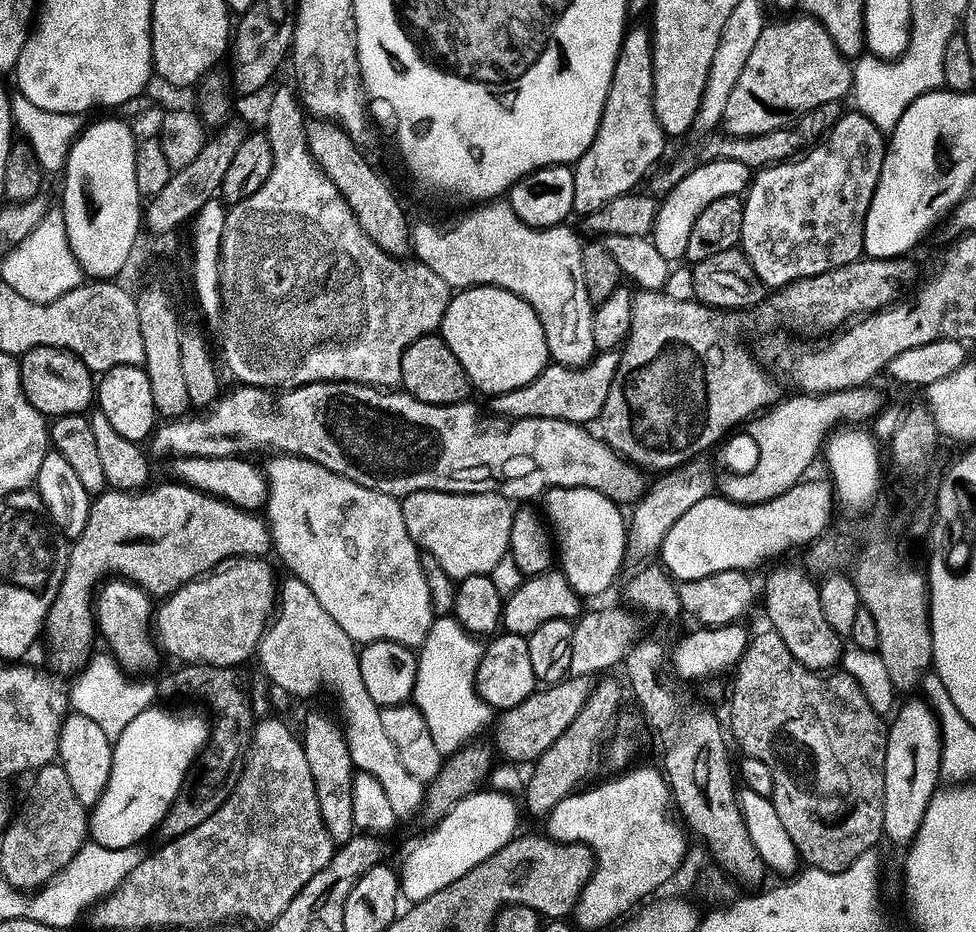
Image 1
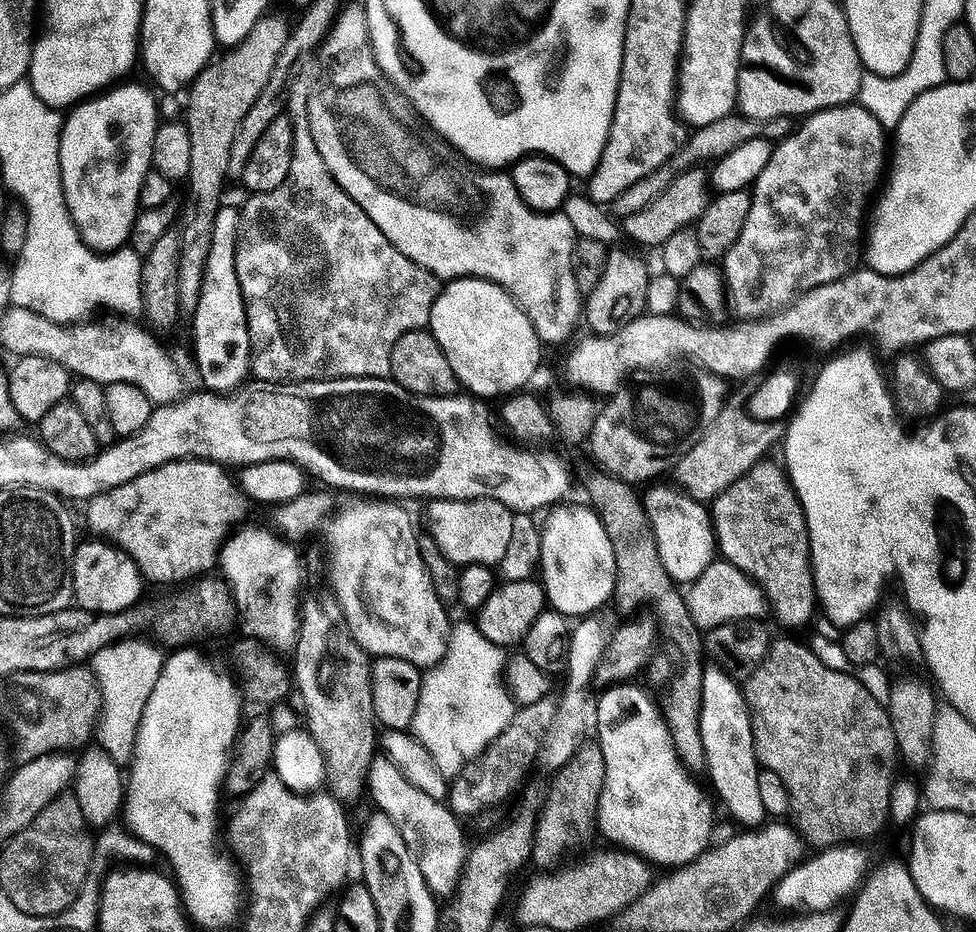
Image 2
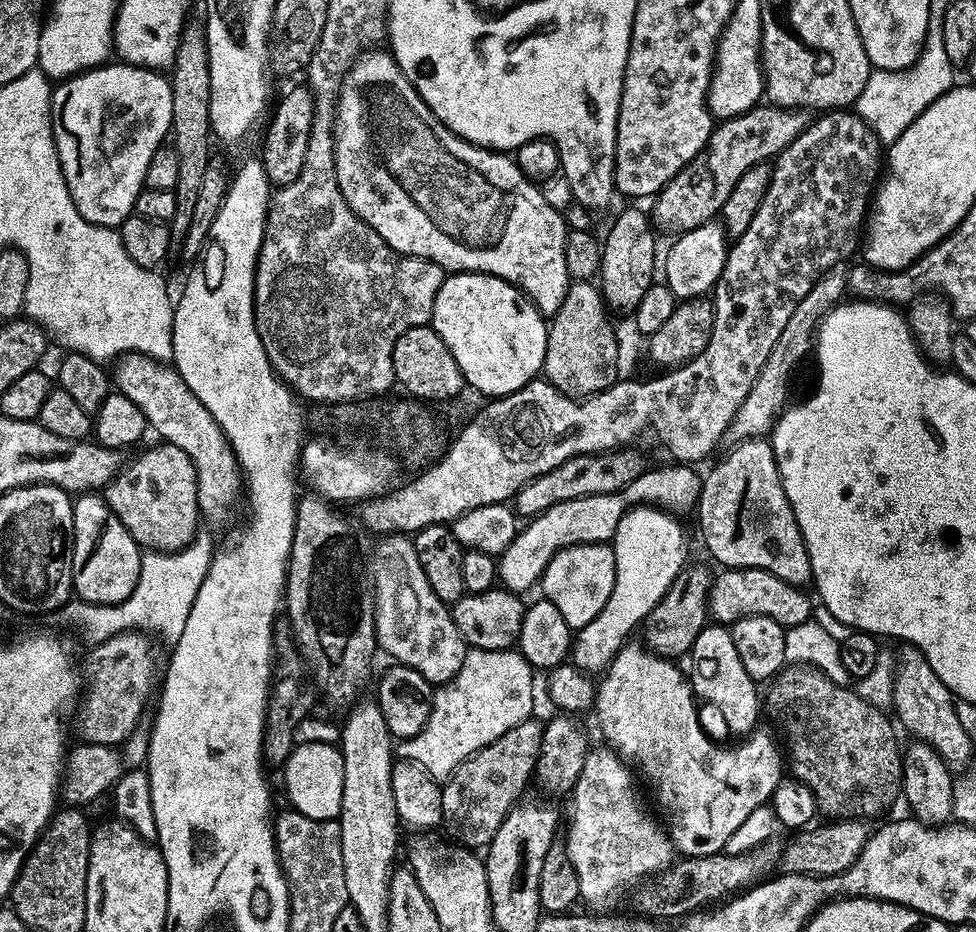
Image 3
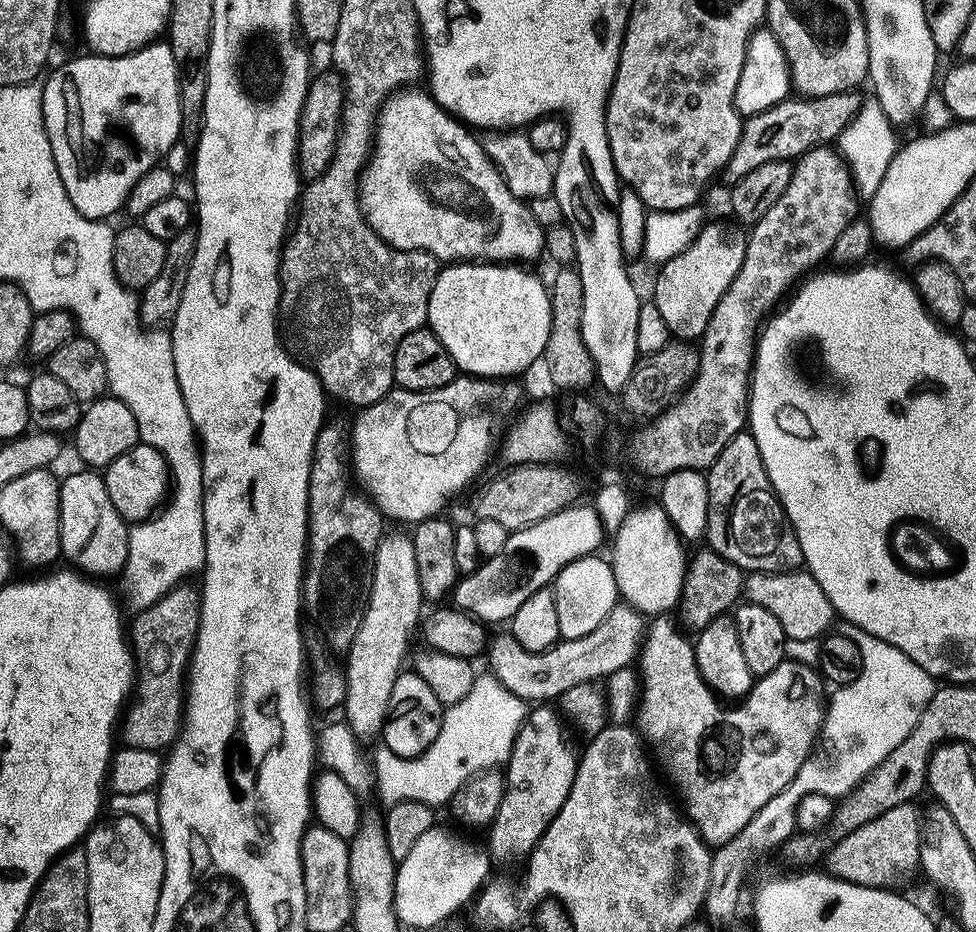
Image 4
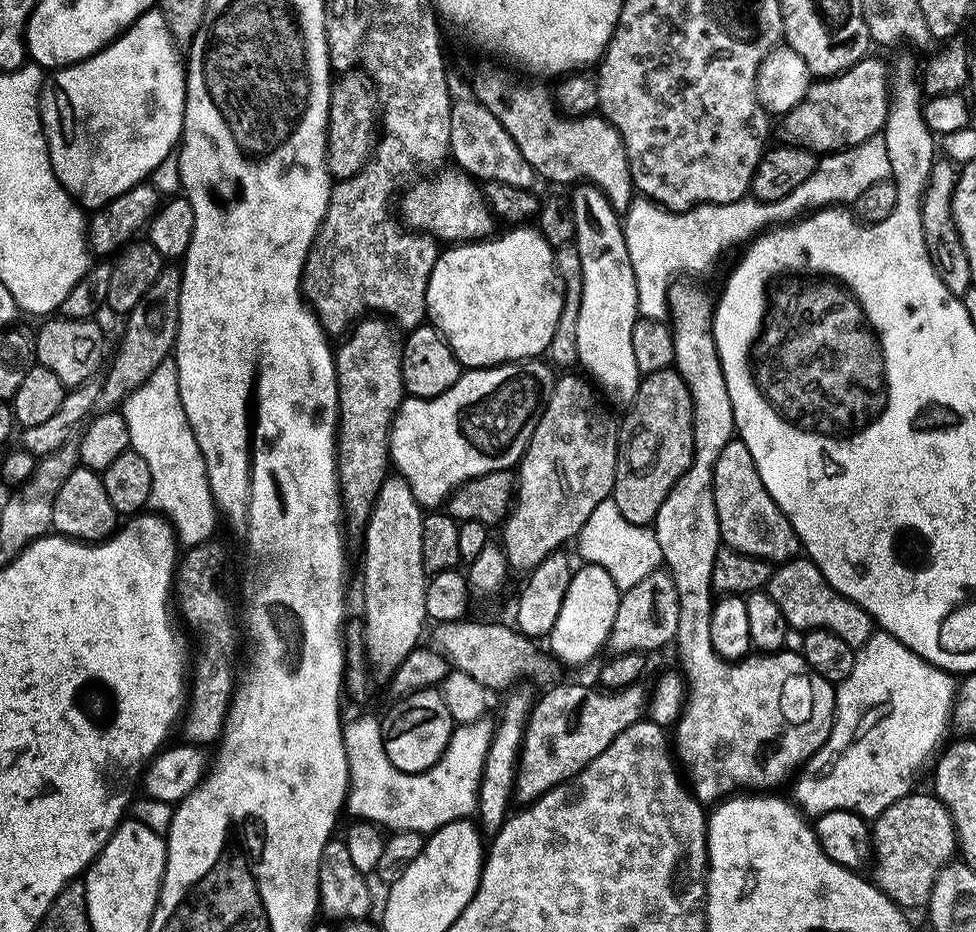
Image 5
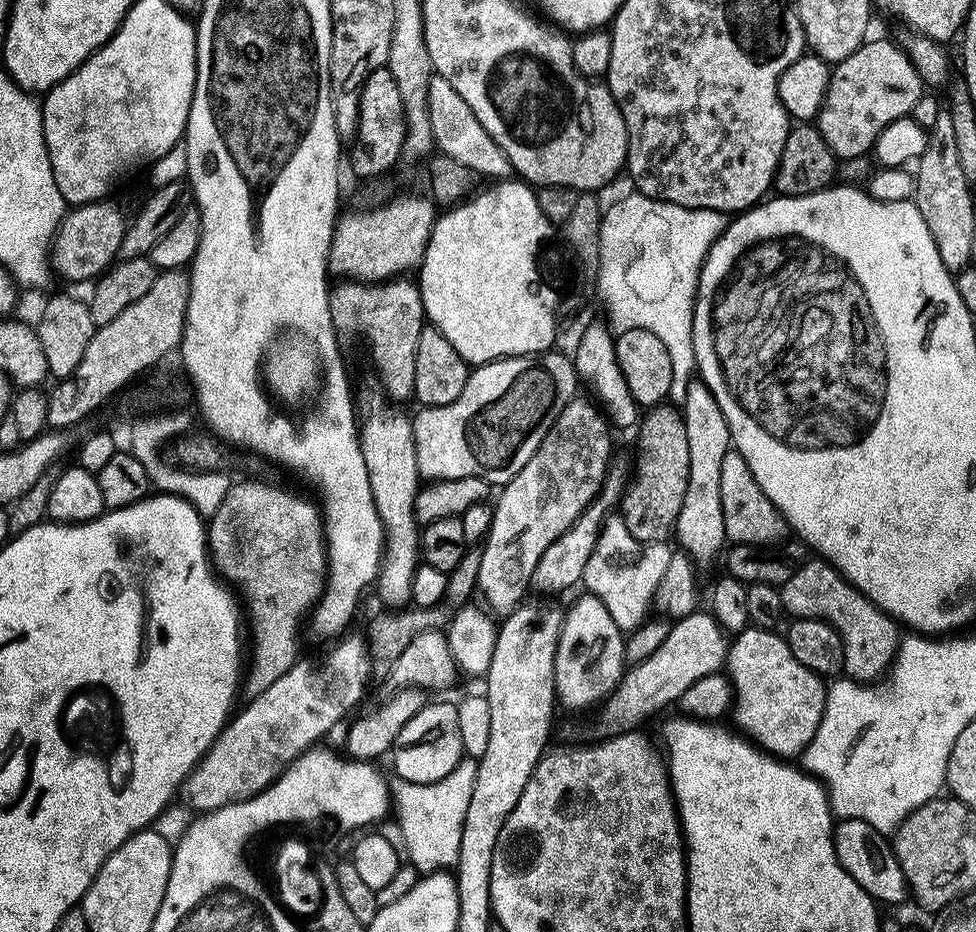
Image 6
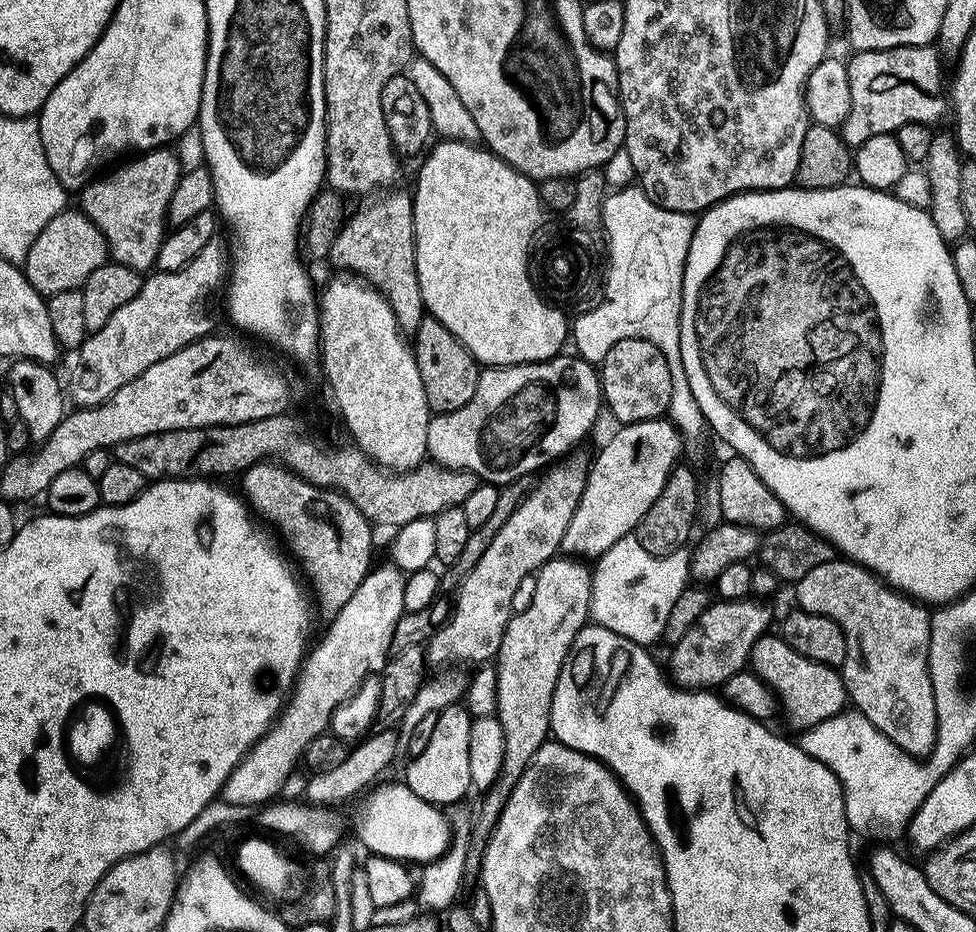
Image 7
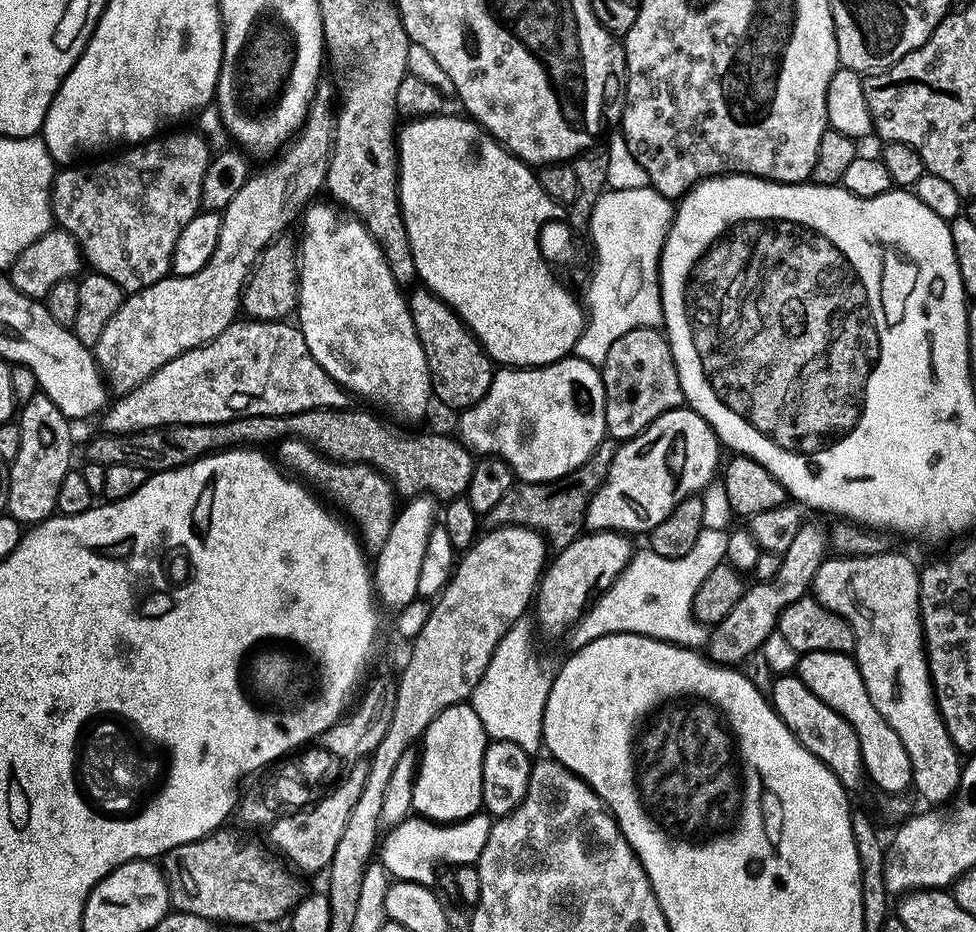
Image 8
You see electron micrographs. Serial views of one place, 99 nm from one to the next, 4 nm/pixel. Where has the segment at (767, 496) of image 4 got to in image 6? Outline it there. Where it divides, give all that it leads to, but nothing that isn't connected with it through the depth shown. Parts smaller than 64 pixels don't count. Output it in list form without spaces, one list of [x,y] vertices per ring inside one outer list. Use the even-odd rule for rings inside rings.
[[[735,450],[728,452],[722,461],[722,514],[726,518],[728,540],[733,545],[771,548],[783,545],[783,540],[790,536],[788,519],[766,498],[766,490],[754,478],[754,470],[750,470],[746,458]]]

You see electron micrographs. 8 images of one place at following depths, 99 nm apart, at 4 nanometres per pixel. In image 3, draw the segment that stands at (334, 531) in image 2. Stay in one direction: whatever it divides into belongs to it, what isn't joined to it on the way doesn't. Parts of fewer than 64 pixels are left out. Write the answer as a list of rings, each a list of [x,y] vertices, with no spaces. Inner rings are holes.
[[[392,534],[380,548],[380,553],[374,556],[374,591],[376,594],[376,642],[388,656],[393,656],[397,665],[413,668],[426,678],[433,686],[443,686],[451,683],[466,663],[470,651],[469,644],[455,626],[449,605],[443,604],[431,589],[426,572],[415,553],[413,541],[404,534]]]

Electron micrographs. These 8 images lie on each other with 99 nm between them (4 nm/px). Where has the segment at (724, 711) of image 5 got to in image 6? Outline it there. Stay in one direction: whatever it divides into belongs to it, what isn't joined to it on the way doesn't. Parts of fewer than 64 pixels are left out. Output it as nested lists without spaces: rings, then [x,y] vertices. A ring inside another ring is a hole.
[[[693,382],[689,386],[682,415],[686,438],[690,438],[690,482],[686,502],[682,502],[682,510],[678,514],[674,540],[697,565],[703,566],[726,548],[728,535],[726,518],[722,514],[722,461],[728,452],[733,451],[734,445],[726,414],[722,414],[722,406],[718,406],[714,394],[703,382]],[[749,627],[728,649],[727,675],[734,693],[735,727],[755,747],[785,762],[803,757],[824,717],[828,688],[790,651],[787,639],[772,630]]]

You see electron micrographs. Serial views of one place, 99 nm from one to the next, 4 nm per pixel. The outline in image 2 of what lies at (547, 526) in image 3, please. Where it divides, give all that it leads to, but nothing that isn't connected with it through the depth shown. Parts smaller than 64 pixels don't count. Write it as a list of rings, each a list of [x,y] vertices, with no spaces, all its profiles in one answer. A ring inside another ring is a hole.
[[[651,487],[643,497],[652,532],[658,542],[659,558],[673,581],[680,586],[690,586],[715,563],[718,556],[716,532],[713,530],[711,511],[675,487]]]

